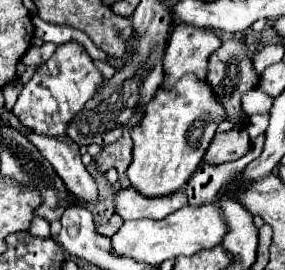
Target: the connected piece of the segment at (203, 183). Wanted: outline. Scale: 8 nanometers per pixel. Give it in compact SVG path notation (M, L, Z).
M265 133L259 135L259 139L253 141L249 153L237 161L223 163L223 165L201 163L199 171L195 171L195 175L191 175L191 179L187 181L187 187L185 187L185 193L189 197L189 205L197 207L203 203L217 201L217 193L227 183L227 179L241 173L253 159L257 159L263 151L263 145L265 145Z

